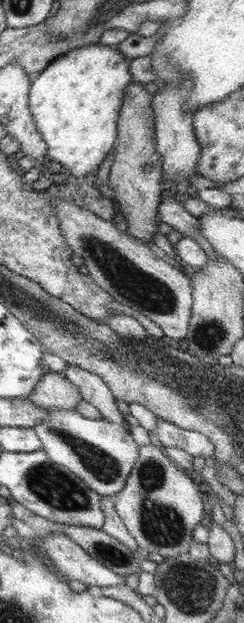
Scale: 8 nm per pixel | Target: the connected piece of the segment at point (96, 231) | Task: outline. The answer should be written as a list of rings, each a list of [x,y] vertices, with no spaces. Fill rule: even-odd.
[[[55,199],[55,215],[72,251],[85,260],[84,266],[92,280],[120,303],[155,320],[169,338],[185,341],[194,313],[195,287],[190,285],[190,279],[184,273],[158,259],[147,245],[127,233],[120,233],[114,227],[114,221],[101,219],[92,211]]]

